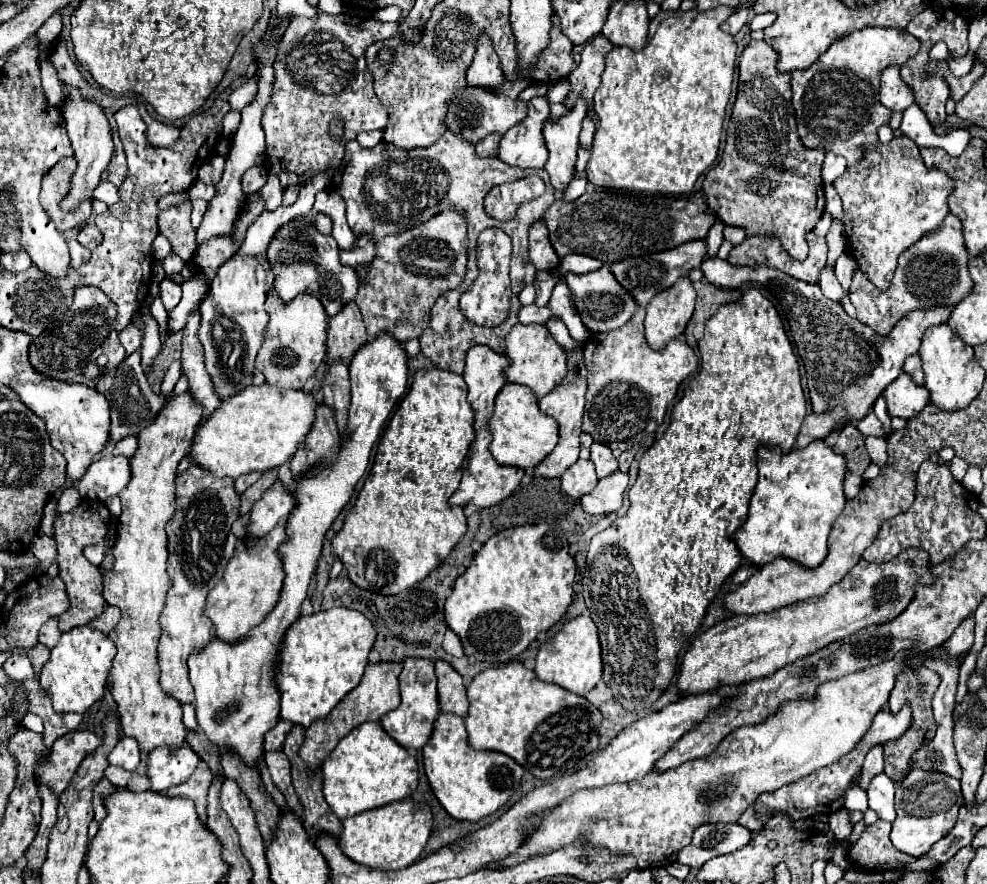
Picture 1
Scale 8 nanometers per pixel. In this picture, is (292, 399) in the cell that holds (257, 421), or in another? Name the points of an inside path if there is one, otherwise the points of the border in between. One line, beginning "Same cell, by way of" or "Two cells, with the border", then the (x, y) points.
Same cell, by way of (273, 408)

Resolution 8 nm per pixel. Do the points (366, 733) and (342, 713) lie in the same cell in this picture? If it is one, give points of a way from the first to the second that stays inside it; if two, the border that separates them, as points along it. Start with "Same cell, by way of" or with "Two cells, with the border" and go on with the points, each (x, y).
Two cells, with the border (319, 770), (323, 760), (330, 756), (330, 753), (345, 736), (351, 733), (351, 730), (357, 729), (359, 724), (364, 724), (368, 721), (380, 721)

